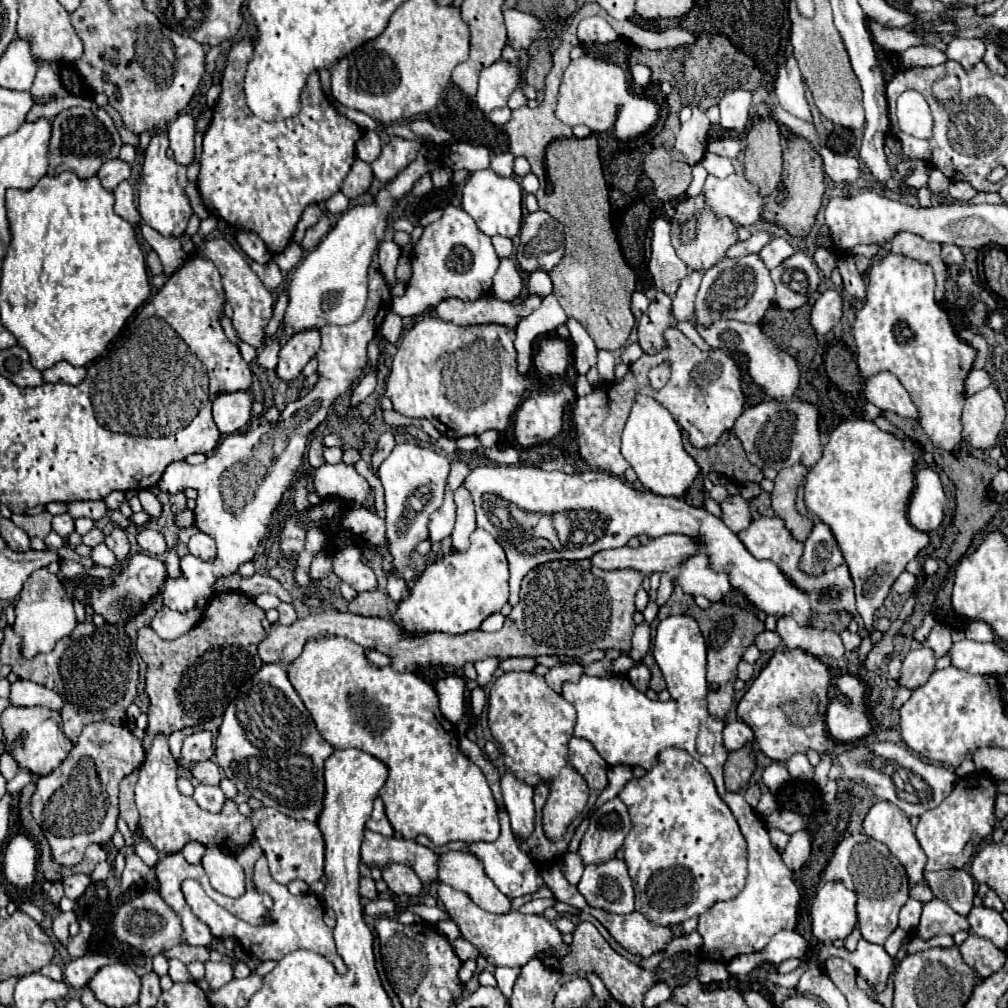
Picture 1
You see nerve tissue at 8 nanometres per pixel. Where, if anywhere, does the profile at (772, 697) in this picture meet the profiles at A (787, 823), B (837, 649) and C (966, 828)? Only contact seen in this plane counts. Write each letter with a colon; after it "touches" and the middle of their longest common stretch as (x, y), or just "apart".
A: apart
B: touches (807, 652)
C: apart

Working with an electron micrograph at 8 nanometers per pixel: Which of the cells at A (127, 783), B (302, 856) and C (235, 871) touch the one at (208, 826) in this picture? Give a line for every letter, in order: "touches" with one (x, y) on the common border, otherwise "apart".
A: touches (134, 799)
B: touches (252, 826)
C: touches (221, 850)

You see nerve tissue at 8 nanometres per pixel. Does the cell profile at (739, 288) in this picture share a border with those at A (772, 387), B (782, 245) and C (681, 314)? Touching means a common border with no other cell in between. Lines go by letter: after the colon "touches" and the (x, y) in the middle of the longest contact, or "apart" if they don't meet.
A: touches (727, 319)
B: touches (763, 262)
C: touches (695, 296)

